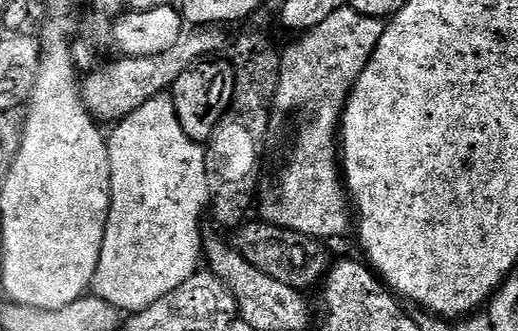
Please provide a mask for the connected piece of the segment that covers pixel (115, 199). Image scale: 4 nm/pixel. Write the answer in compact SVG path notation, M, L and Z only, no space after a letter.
M168 94L150 98L138 110L134 110L134 114L119 121L111 132L107 142L112 171L112 205L108 211L102 254L98 258L92 288L95 295L113 308L136 314L174 291L201 267L200 219L204 211L210 208L208 156L205 145L196 144L188 137L186 130L182 130L182 122L178 122L178 110Z

